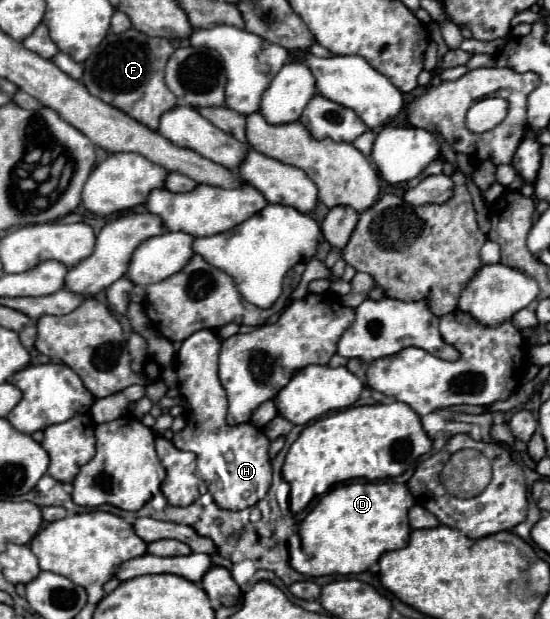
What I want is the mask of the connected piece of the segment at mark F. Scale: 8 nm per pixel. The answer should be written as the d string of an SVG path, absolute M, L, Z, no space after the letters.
M135 28L123 32L121 36L107 34L89 60L83 62L83 84L95 98L113 108L119 108L147 128L157 130L159 118L177 106L177 98L173 92L169 92L169 88L165 88L163 82L163 70L171 54L173 46L167 38L149 38Z

